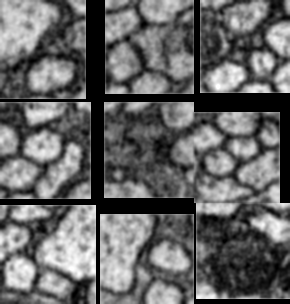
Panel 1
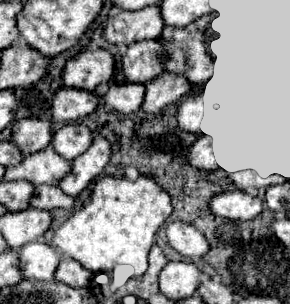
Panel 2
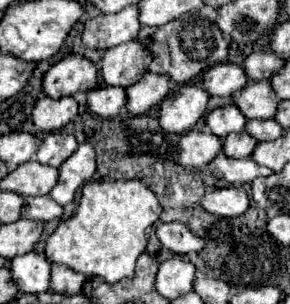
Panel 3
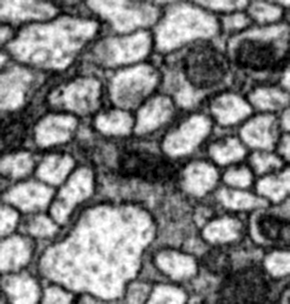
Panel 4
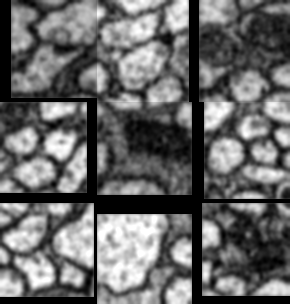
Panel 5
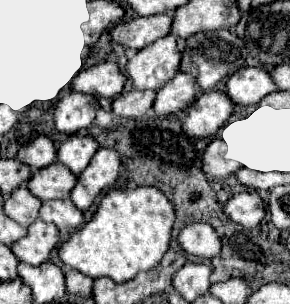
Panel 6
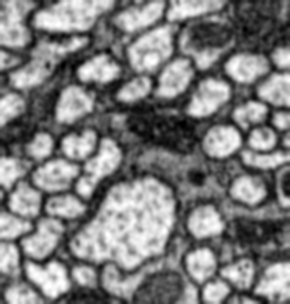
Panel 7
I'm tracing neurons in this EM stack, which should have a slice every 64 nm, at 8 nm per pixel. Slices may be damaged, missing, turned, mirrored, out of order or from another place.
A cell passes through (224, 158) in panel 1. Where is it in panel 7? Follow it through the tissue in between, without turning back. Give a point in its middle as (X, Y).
(264, 138)

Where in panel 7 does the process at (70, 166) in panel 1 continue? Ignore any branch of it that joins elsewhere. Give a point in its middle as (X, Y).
(108, 162)

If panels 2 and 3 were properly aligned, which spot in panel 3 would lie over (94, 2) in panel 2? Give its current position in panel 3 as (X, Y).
(63, 9)

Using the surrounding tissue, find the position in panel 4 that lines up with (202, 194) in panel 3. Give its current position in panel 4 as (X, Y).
(193, 221)

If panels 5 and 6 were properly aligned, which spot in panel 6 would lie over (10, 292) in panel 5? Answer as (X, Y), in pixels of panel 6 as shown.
(13, 300)

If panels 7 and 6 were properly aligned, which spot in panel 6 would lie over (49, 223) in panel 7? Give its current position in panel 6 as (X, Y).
(50, 230)

